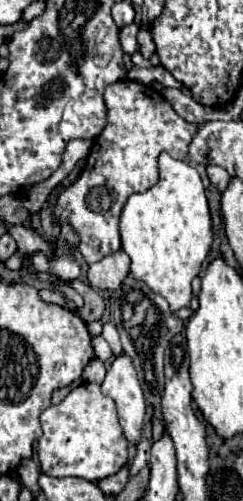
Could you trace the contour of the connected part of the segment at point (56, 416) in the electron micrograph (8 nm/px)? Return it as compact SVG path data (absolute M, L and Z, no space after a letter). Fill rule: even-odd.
M83 382L73 388L63 402L49 406L41 414L43 434L37 442L41 472L55 478L77 476L89 482L99 482L117 474L127 464L127 440L119 426L115 402L101 392L99 384Z

